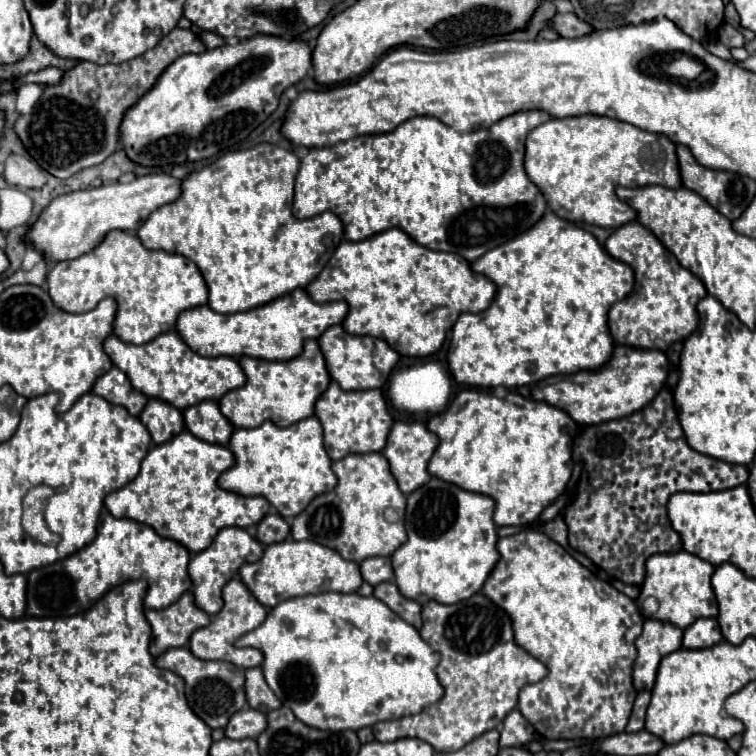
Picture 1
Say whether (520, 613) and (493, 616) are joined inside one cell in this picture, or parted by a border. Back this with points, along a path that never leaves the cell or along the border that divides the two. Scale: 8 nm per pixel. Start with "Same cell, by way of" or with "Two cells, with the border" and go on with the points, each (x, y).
Two cells, with the border (481, 592), (509, 615), (514, 633), (514, 642), (527, 652)

